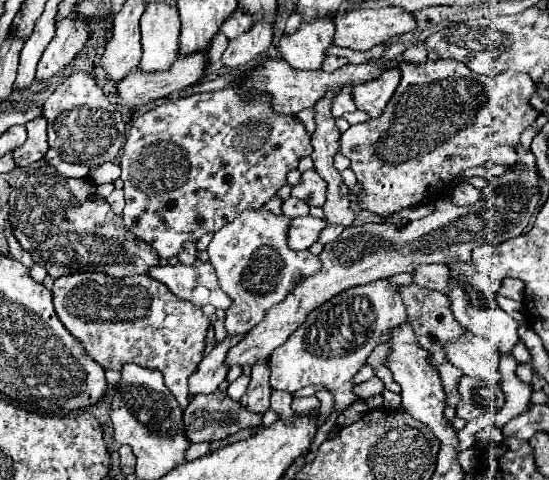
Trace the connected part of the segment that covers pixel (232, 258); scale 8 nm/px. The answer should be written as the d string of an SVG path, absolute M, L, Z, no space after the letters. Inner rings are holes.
M266 208L246 210L232 224L226 224L214 234L208 246L210 262L218 272L220 288L232 298L224 320L228 336L244 334L254 328L264 318L264 312L278 304L300 278L316 272L318 256L310 254L310 250L296 252L288 246L286 232L291 221Z

